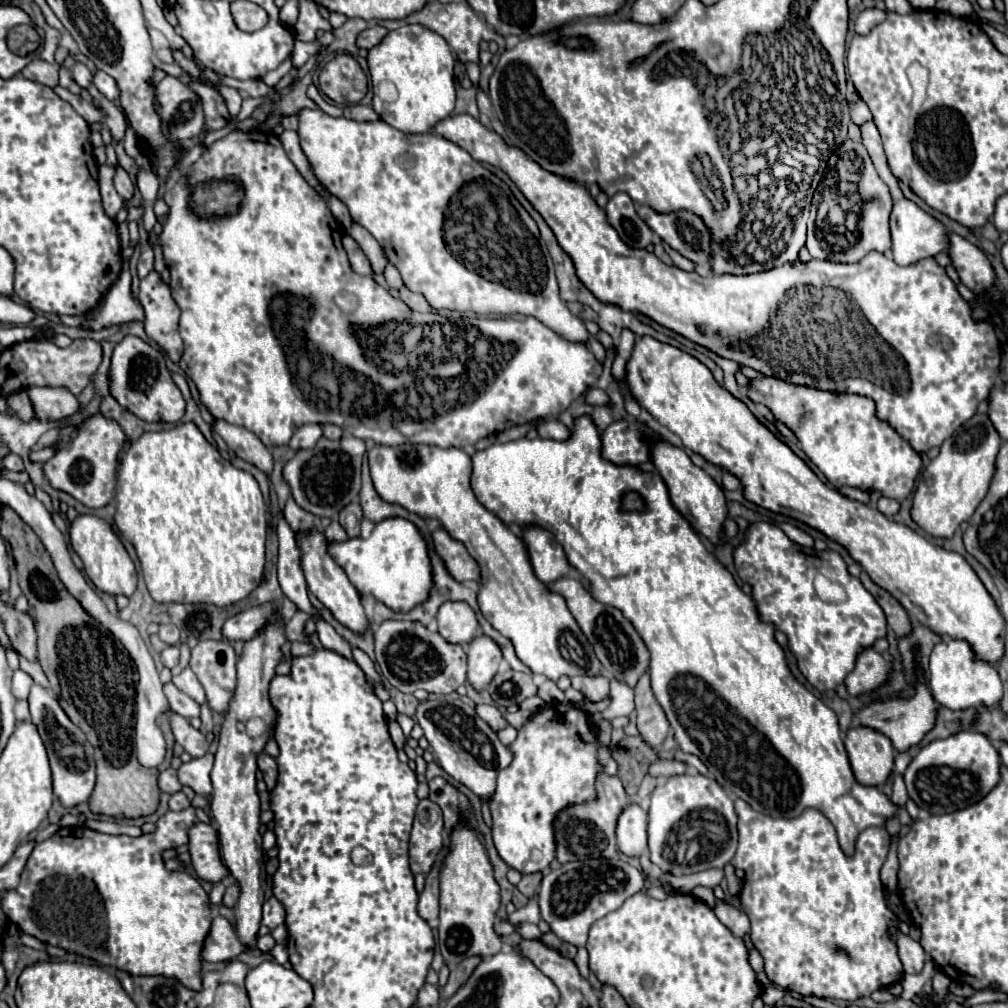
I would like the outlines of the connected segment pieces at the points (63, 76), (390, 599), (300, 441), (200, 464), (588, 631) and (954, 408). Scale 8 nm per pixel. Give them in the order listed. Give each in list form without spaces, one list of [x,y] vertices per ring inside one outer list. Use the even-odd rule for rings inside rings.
[[[64,66],[60,68],[60,86],[62,86],[62,88],[66,88],[66,90],[70,90],[72,94],[80,94],[80,86],[72,80],[70,70],[66,70]]]
[[[388,518],[374,526],[368,540],[350,538],[342,544],[330,544],[328,552],[348,574],[362,596],[372,596],[396,612],[408,612],[428,598],[432,586],[430,558],[426,542],[416,526],[404,518]]]
[[[306,424],[306,426],[300,426],[294,432],[294,436],[290,438],[288,446],[294,452],[298,452],[300,448],[314,448],[320,438],[322,438],[322,428],[318,424]]]
[[[192,422],[178,424],[178,426],[174,426],[170,430],[162,430],[162,432],[146,432],[138,440],[132,442],[132,446],[124,454],[124,458],[120,462],[120,470],[118,470],[116,516],[114,516],[114,520],[118,530],[122,532],[122,536],[134,544],[138,560],[140,560],[140,566],[142,566],[142,574],[144,574],[144,580],[146,580],[146,586],[148,586],[148,592],[156,602],[186,602],[186,604],[194,602],[194,604],[212,604],[212,606],[224,608],[224,606],[236,604],[240,600],[244,600],[246,596],[250,596],[264,580],[266,504],[264,504],[260,486],[258,486],[256,478],[250,472],[238,470],[228,462],[224,464],[224,460],[218,454],[218,450],[200,434],[196,424],[192,424]]]
[[[560,578],[552,584],[552,590],[556,590],[558,594],[562,594],[566,598],[566,604],[572,612],[572,616],[576,618],[580,630],[584,632],[584,636],[588,638],[588,642],[592,644],[596,658],[600,660],[600,664],[604,666],[604,670],[616,678],[618,682],[624,682],[630,688],[636,688],[638,680],[648,672],[648,648],[644,644],[644,640],[640,638],[640,634],[636,632],[636,628],[632,628],[632,622],[628,618],[624,618],[624,614],[618,608],[600,604],[578,580],[574,578]]]
[[[456,114],[456,116],[444,118],[442,122],[438,122],[438,124],[434,126],[434,132],[438,132],[440,136],[444,136],[446,140],[458,144],[460,148],[464,148],[474,160],[478,160],[478,162],[488,162],[488,164],[500,168],[502,172],[506,172],[506,174],[510,176],[510,180],[518,186],[518,190],[530,200],[530,204],[540,212],[540,216],[542,216],[542,218],[546,220],[546,224],[552,228],[556,240],[558,240],[558,244],[560,244],[560,248],[564,248],[564,252],[568,252],[568,256],[572,258],[578,280],[580,280],[600,302],[604,302],[604,304],[614,304],[614,306],[618,306],[618,308],[624,308],[624,312],[634,312],[634,310],[636,310],[636,312],[640,312],[640,314],[652,318],[652,320],[658,322],[660,326],[670,328],[670,330],[678,332],[680,336],[684,336],[684,338],[688,338],[688,340],[692,340],[692,342],[696,342],[696,344],[700,344],[700,346],[704,346],[704,348],[716,352],[718,356],[728,358],[728,360],[734,360],[734,362],[738,362],[738,364],[742,364],[742,366],[754,368],[756,372],[760,372],[760,374],[764,374],[764,376],[776,376],[776,378],[788,380],[788,382],[792,382],[792,384],[810,386],[810,388],[818,388],[818,390],[828,390],[828,392],[836,392],[836,394],[858,394],[858,396],[866,396],[866,398],[870,398],[870,400],[876,402],[876,418],[888,422],[888,424],[890,424],[916,452],[920,452],[920,454],[922,454],[922,452],[928,452],[928,450],[934,448],[934,446],[940,446],[948,436],[952,436],[952,432],[956,432],[956,428],[960,428],[966,420],[970,420],[970,418],[974,416],[974,412],[976,412],[976,406],[978,406],[982,400],[988,398],[990,388],[992,388],[992,386],[996,384],[996,380],[998,380],[1000,344],[998,344],[998,338],[996,338],[996,334],[994,334],[994,328],[992,328],[990,324],[974,322],[974,320],[972,320],[972,316],[970,316],[970,306],[968,306],[966,300],[960,296],[960,292],[956,292],[956,284],[946,276],[946,270],[944,270],[942,266],[938,266],[934,258],[924,258],[924,260],[920,260],[920,262],[916,262],[916,264],[910,264],[910,266],[898,266],[892,258],[888,258],[888,256],[884,256],[884,254],[880,254],[880,252],[868,252],[868,254],[866,254],[860,262],[856,262],[856,264],[836,264],[836,262],[828,262],[828,260],[810,260],[808,264],[804,264],[804,262],[792,262],[792,264],[782,264],[780,268],[772,268],[772,270],[768,270],[768,272],[756,272],[756,274],[748,274],[748,276],[713,273],[712,276],[708,276],[708,278],[702,278],[702,276],[698,276],[696,272],[684,272],[684,270],[680,270],[680,268],[676,268],[676,266],[666,266],[662,260],[656,258],[654,252],[640,250],[640,248],[628,248],[628,244],[624,244],[624,240],[620,240],[618,232],[608,224],[604,208],[600,208],[600,206],[596,204],[596,200],[592,198],[592,194],[588,192],[588,188],[586,188],[584,184],[576,184],[574,180],[564,180],[564,176],[556,176],[554,172],[548,172],[548,170],[540,168],[540,164],[536,164],[534,160],[528,160],[528,156],[524,156],[524,152],[520,152],[520,148],[506,144],[506,140],[504,140],[500,134],[496,134],[494,130],[482,126],[474,116],[470,116],[470,114]],[[800,284],[816,284],[816,286],[828,284],[828,286],[836,286],[836,288],[848,292],[848,294],[852,296],[852,300],[856,300],[858,308],[864,312],[866,320],[876,328],[876,332],[880,332],[880,336],[884,336],[884,340],[888,340],[888,344],[892,344],[892,348],[896,348],[896,352],[900,352],[900,356],[904,356],[904,364],[908,364],[908,376],[912,376],[912,384],[908,384],[908,392],[884,392],[884,388],[876,388],[876,384],[868,384],[868,380],[840,380],[840,384],[832,384],[832,380],[812,380],[812,376],[804,376],[804,372],[784,372],[784,368],[780,368],[780,364],[772,364],[772,360],[768,360],[768,358],[762,360],[762,358],[758,358],[754,352],[734,352],[734,350],[730,350],[730,344],[732,344],[732,342],[744,340],[744,338],[752,338],[758,330],[766,330],[766,328],[770,326],[772,314],[774,314],[774,312],[778,310],[778,306],[784,302],[786,290],[790,290],[792,286],[800,286]]]

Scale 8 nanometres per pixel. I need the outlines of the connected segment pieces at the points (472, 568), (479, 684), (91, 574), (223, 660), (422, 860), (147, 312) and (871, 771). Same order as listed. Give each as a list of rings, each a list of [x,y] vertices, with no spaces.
[[[434,530],[432,532],[432,542],[434,542],[434,552],[444,560],[444,566],[448,568],[448,574],[456,578],[458,582],[462,580],[480,580],[480,568],[476,560],[468,554],[462,542],[452,540],[446,530]]]
[[[486,634],[476,636],[468,646],[468,680],[474,688],[484,688],[490,684],[492,676],[498,670],[498,664],[502,660],[500,646]]]
[[[78,516],[70,526],[70,542],[74,552],[80,556],[84,564],[84,574],[92,580],[92,584],[110,594],[110,596],[132,596],[136,590],[136,568],[130,560],[126,548],[122,546],[120,538],[114,534],[108,522],[98,516]]]
[[[204,640],[192,648],[190,668],[198,676],[212,712],[226,716],[236,690],[238,654],[224,640]]]
[[[420,800],[410,832],[410,870],[428,872],[442,848],[442,810],[438,804]]]
[[[152,270],[140,280],[138,302],[144,308],[144,328],[148,338],[154,340],[174,364],[178,364],[182,354],[182,338],[178,334],[180,310],[172,300],[168,284],[158,272]]]
[[[852,728],[846,734],[846,752],[852,772],[862,786],[882,786],[894,770],[894,748],[886,736],[870,728]]]

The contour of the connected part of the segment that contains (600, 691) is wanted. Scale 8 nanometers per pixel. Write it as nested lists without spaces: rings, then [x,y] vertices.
[[[600,674],[600,676],[574,676],[572,686],[584,694],[586,700],[602,700],[608,696],[610,688],[610,678]]]

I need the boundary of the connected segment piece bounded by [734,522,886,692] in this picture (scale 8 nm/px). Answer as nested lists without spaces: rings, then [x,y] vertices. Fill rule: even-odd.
[[[756,522],[750,526],[746,542],[734,552],[734,564],[742,582],[752,586],[752,600],[760,620],[788,636],[788,648],[796,656],[800,672],[820,692],[836,690],[854,668],[856,654],[872,646],[876,638],[886,636],[882,608],[862,582],[848,574],[844,560],[834,552],[826,554],[824,562],[822,556],[816,558],[814,550],[810,552],[792,542],[782,528]],[[820,572],[828,578],[836,578],[846,588],[850,604],[824,602],[816,596],[814,578]]]

